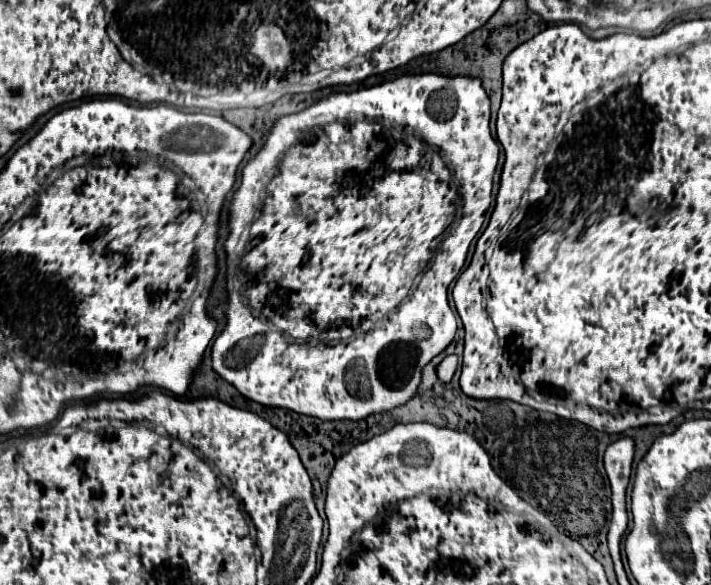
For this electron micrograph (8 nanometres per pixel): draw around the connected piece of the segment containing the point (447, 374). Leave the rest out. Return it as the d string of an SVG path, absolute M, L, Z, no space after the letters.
M456 355L444 357L444 359L440 361L440 365L438 365L438 377L440 377L440 381L444 381L444 383L450 381L452 375L454 375L454 371L456 371L456 365L458 365Z

